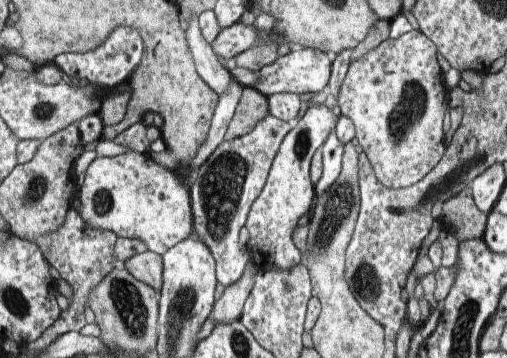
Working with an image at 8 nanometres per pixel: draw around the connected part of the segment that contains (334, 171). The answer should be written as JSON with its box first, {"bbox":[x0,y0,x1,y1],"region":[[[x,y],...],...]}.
{"bbox":[316,129,345,195],"region":[[[332,129],[332,133],[322,145],[323,155],[323,172],[319,182],[316,183],[316,195],[322,195],[324,191],[330,189],[330,185],[340,175],[341,161],[343,158],[345,145],[342,145],[336,137],[336,130]]]}

